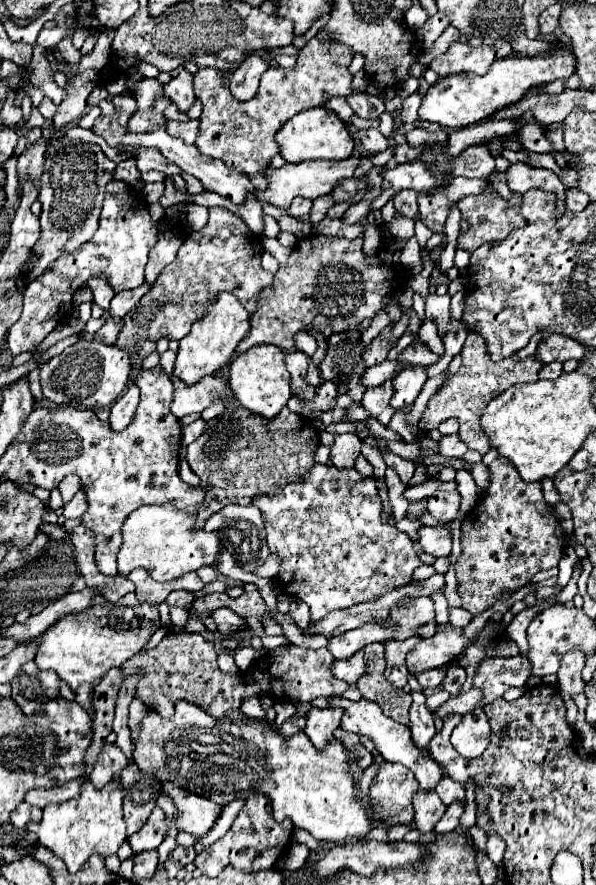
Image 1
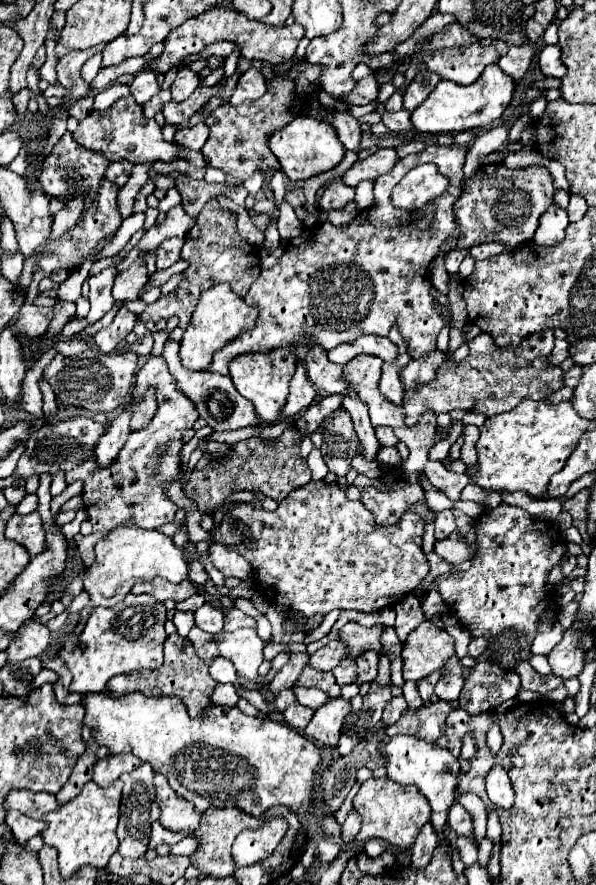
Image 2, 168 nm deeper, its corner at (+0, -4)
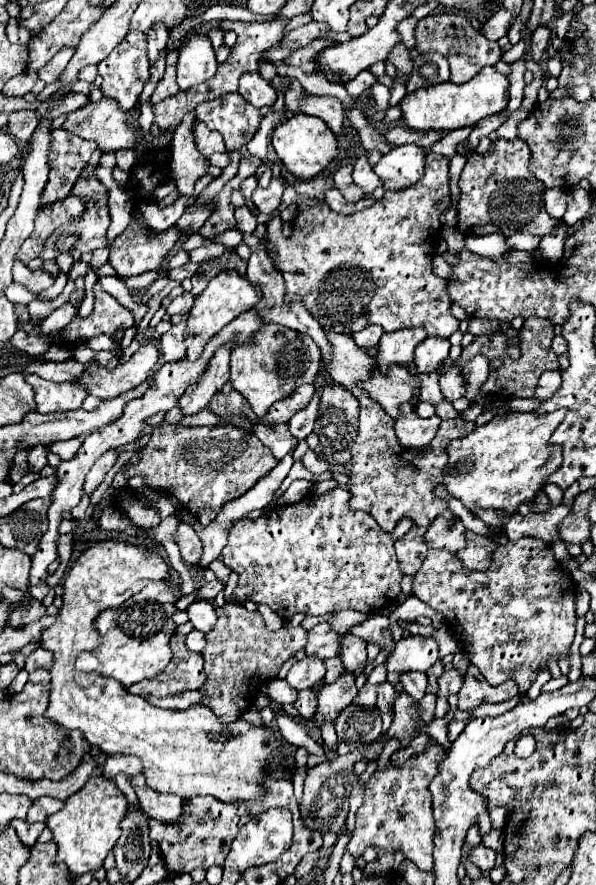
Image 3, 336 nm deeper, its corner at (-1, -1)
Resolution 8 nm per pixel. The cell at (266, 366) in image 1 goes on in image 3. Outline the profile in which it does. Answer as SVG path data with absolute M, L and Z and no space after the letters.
M263 325L253 341L237 345L231 353L231 385L247 399L259 419L275 401L287 399L293 393L289 381L315 383L319 369L321 353L315 341L281 325Z

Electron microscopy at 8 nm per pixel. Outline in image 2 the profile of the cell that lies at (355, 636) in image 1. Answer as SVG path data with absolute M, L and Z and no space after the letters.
M332 640L326 646L318 648L312 656L310 656L310 664L318 670L334 670L336 664L340 664L344 658L350 656L350 648L342 642L342 640Z

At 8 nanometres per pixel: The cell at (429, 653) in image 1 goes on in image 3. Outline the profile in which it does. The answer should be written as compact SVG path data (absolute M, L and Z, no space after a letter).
M405 637L401 639L389 659L385 661L385 667L389 673L403 673L403 671L427 671L435 661L437 655L437 643L433 637Z

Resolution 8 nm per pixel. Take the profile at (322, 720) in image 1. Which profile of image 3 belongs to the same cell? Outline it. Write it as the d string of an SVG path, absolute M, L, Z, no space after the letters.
M345 671L333 685L323 685L321 693L317 693L319 705L317 713L313 717L315 725L321 721L335 721L335 717L357 697L357 687L355 687L355 675Z

